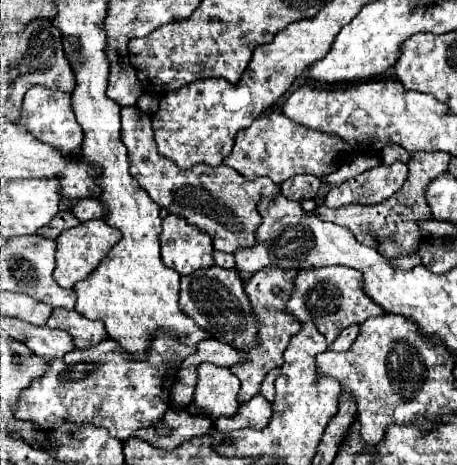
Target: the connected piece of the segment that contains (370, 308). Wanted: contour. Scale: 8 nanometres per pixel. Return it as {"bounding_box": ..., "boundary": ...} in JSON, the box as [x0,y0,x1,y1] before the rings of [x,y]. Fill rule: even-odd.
{"bounding_box":[288,266,386,346],"boundary":[[[326,266],[326,268],[310,268],[302,270],[296,276],[296,288],[292,298],[288,300],[288,312],[296,316],[300,322],[316,322],[318,332],[326,336],[328,346],[336,340],[336,336],[352,326],[362,324],[372,316],[386,314],[378,304],[372,304],[364,294],[364,280],[358,270],[344,268],[344,266]]]}

